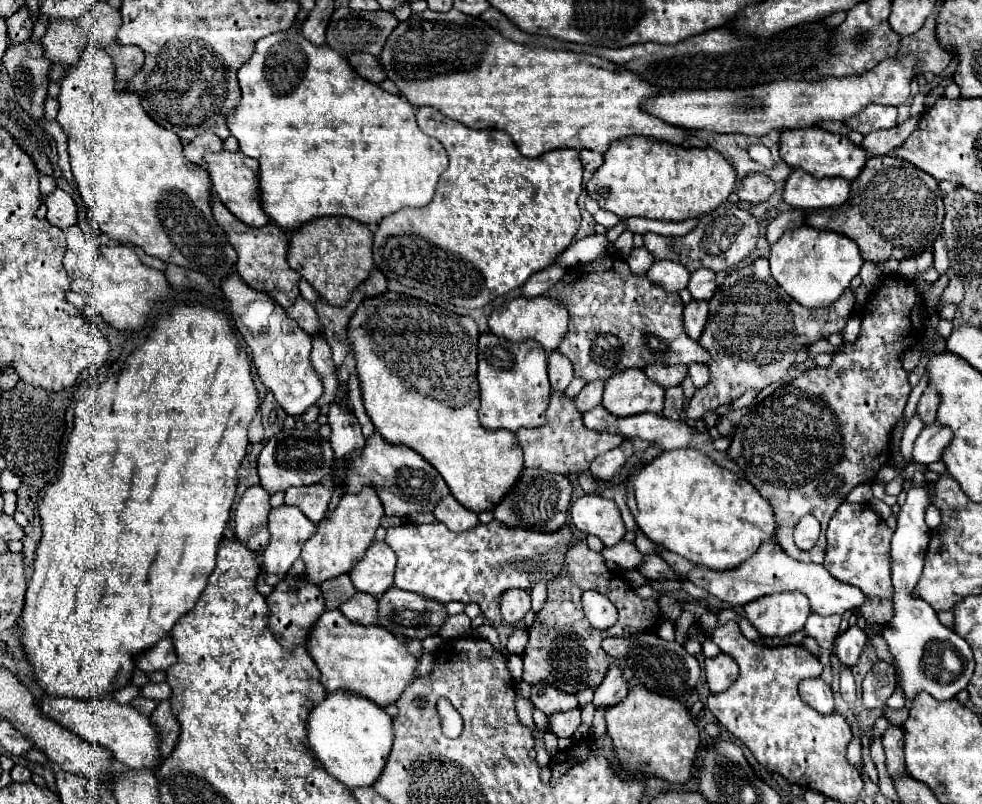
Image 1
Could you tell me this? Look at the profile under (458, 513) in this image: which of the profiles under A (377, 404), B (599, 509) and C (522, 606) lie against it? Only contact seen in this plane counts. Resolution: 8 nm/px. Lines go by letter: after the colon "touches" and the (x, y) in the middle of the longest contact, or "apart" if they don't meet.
A: touches (462, 504)
B: apart
C: apart

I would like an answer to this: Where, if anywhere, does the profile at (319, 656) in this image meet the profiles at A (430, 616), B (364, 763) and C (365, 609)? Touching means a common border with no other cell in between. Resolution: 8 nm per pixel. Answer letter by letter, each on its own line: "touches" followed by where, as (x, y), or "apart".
A: touches (389, 631)
B: touches (358, 695)
C: touches (355, 621)

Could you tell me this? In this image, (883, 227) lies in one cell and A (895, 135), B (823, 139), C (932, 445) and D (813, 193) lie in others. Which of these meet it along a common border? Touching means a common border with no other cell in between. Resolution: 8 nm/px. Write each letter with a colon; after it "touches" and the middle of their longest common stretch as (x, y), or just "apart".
A: touches (880, 154)
B: touches (860, 170)
C: apart
D: touches (834, 206)

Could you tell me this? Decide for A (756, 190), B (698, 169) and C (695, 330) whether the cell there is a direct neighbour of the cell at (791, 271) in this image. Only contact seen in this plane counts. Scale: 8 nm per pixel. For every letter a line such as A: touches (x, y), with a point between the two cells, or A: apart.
A: apart
B: apart
C: apart

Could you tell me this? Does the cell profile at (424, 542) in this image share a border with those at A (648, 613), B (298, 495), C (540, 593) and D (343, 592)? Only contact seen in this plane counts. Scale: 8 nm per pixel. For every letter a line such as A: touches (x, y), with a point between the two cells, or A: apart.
A: touches (565, 555)
B: apart
C: touches (539, 582)
D: apart

